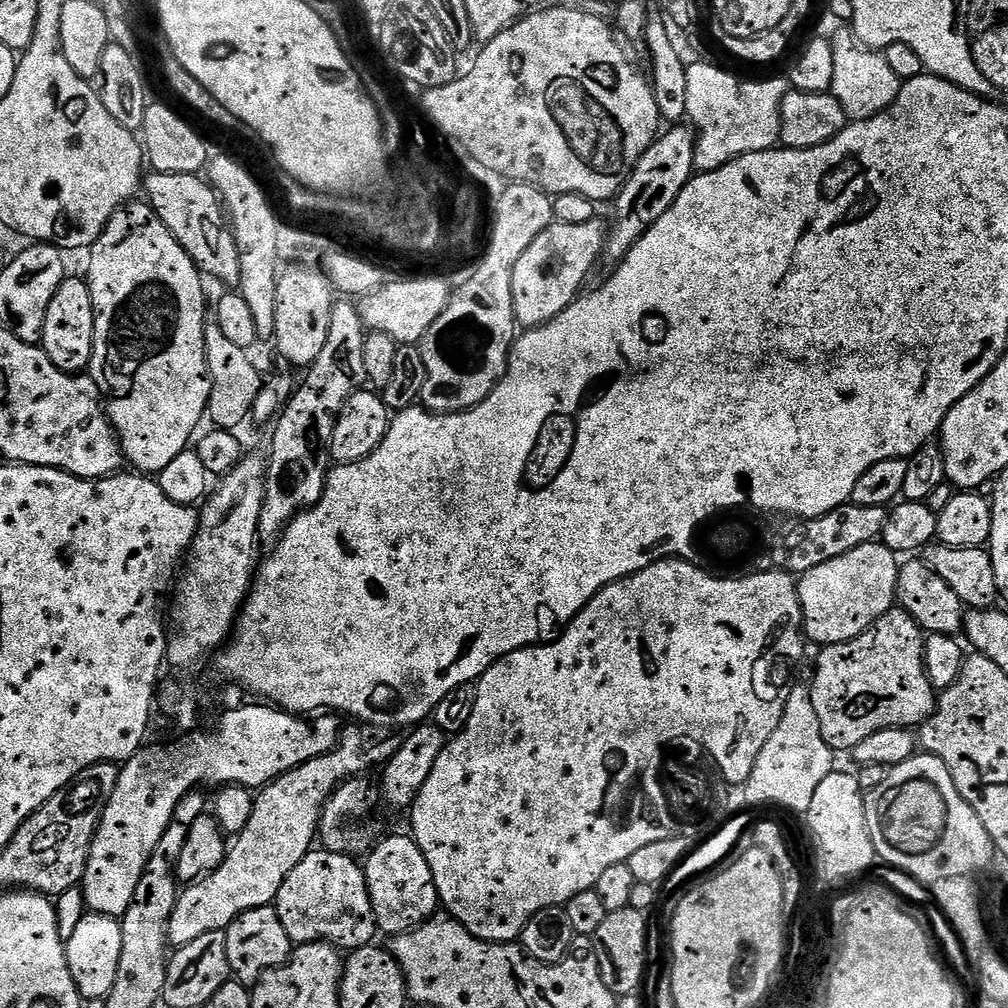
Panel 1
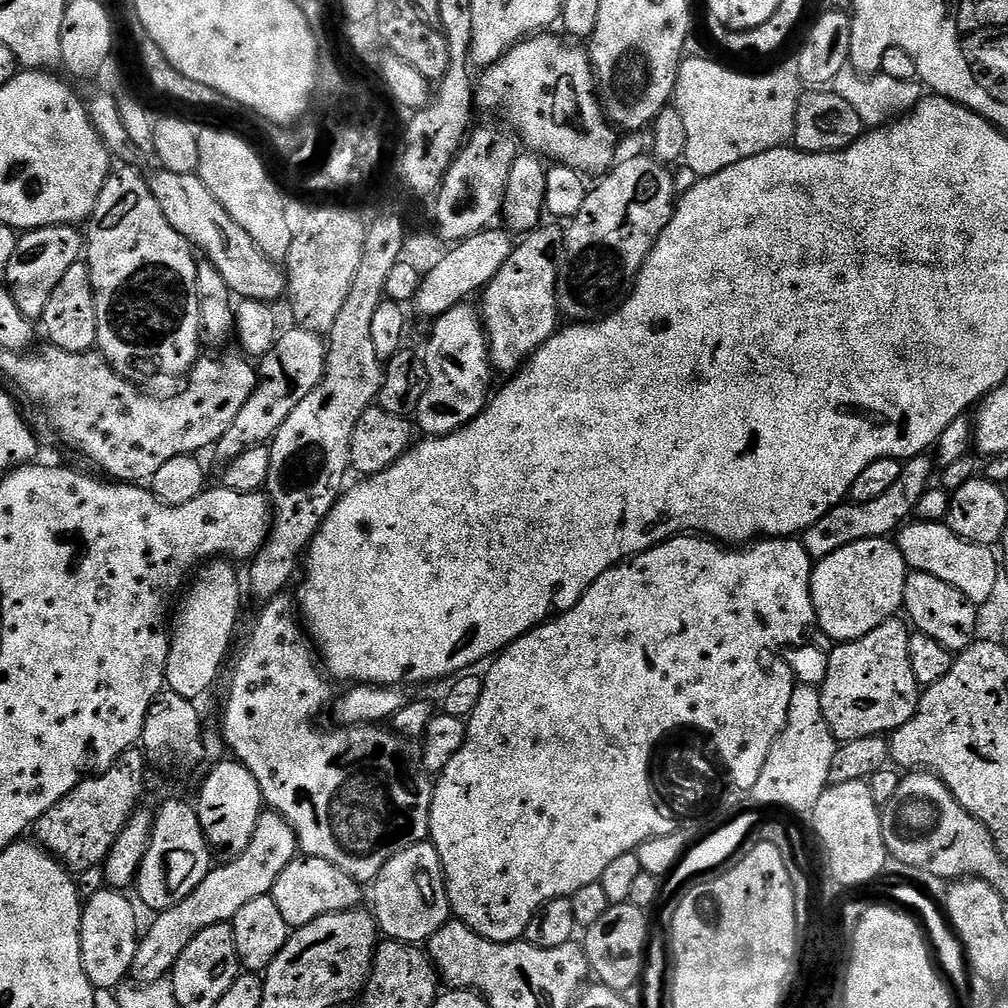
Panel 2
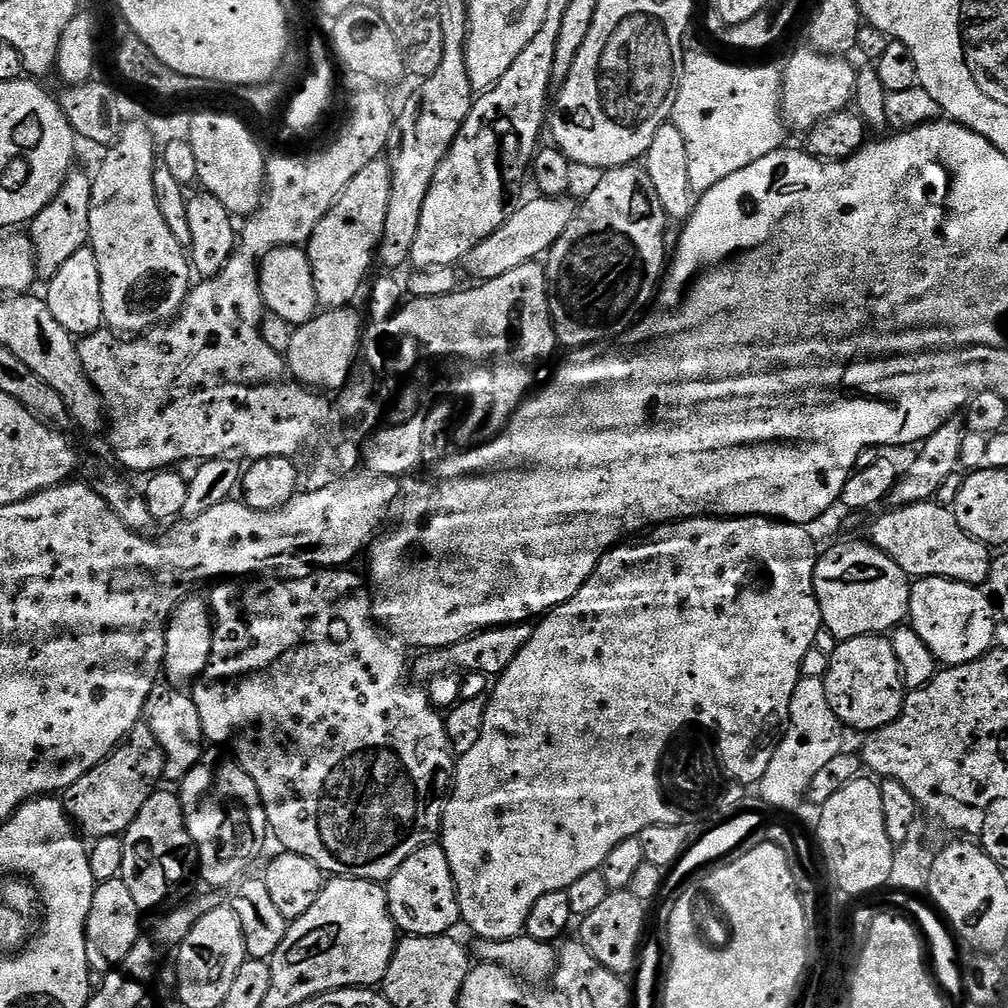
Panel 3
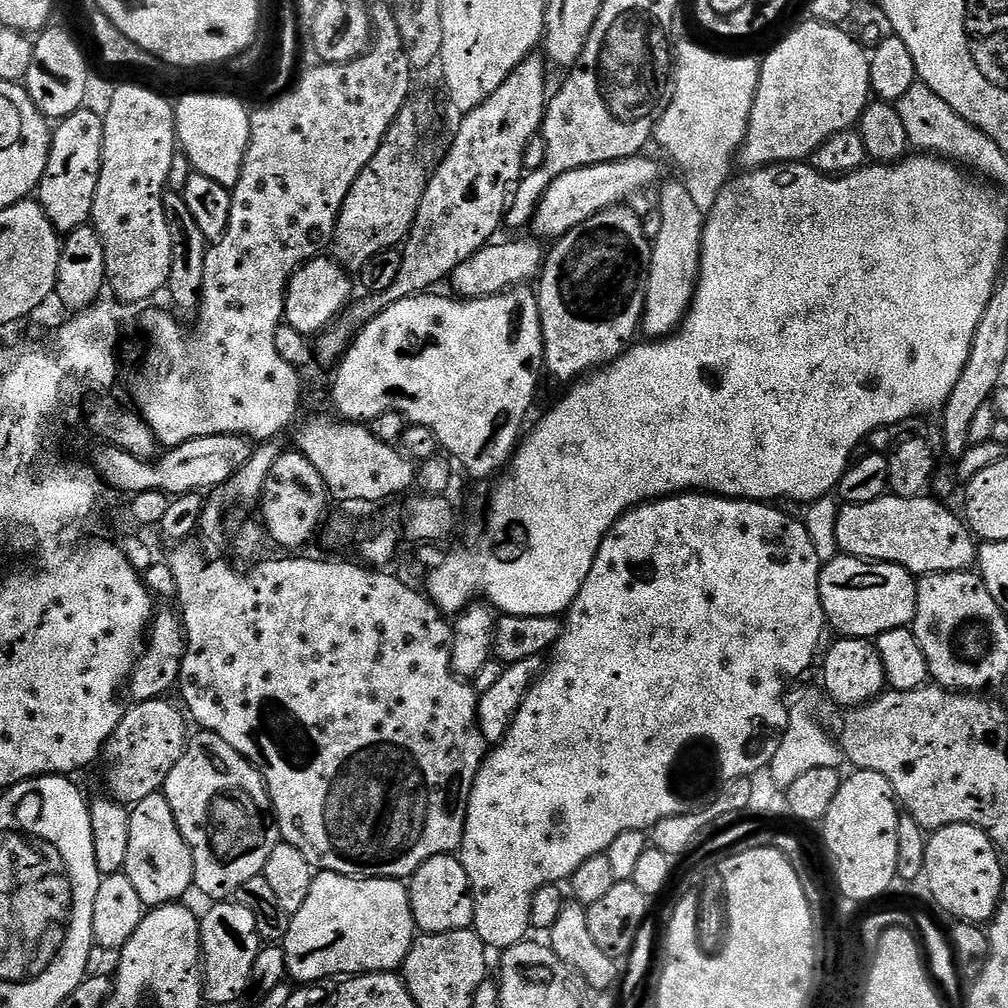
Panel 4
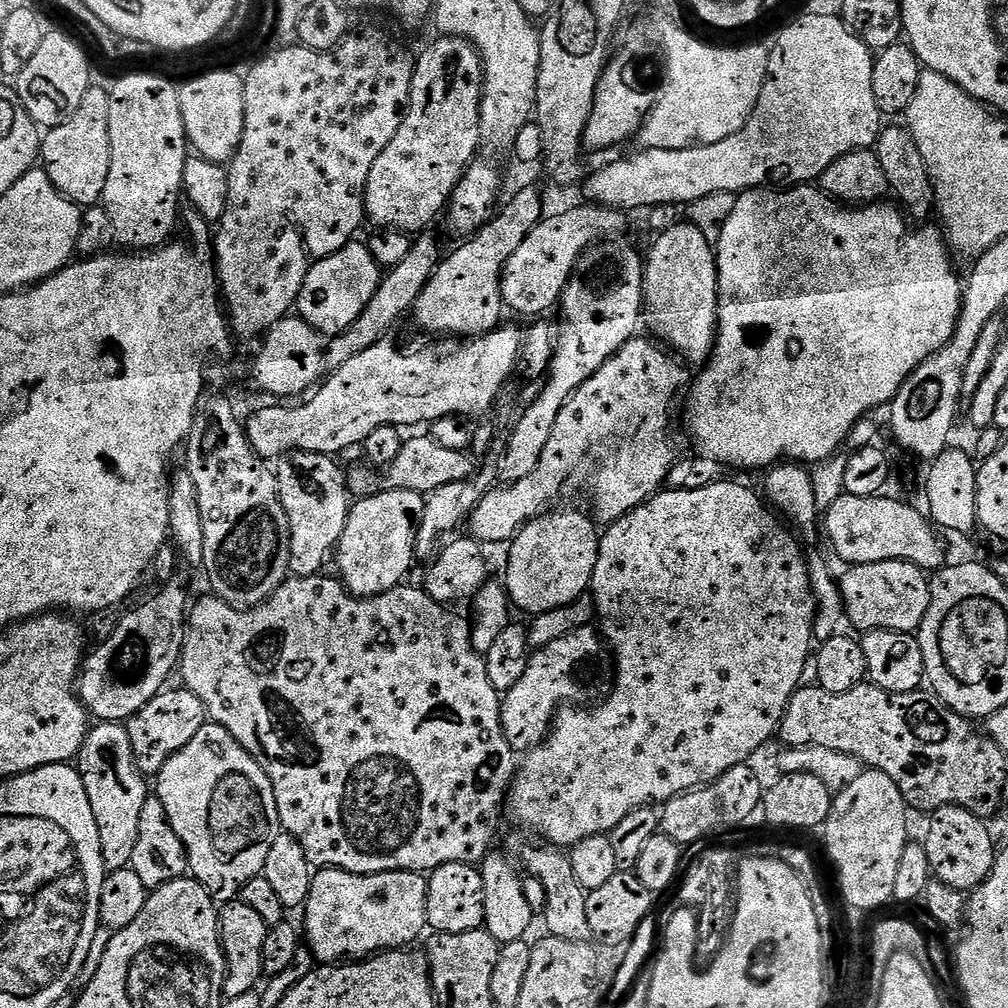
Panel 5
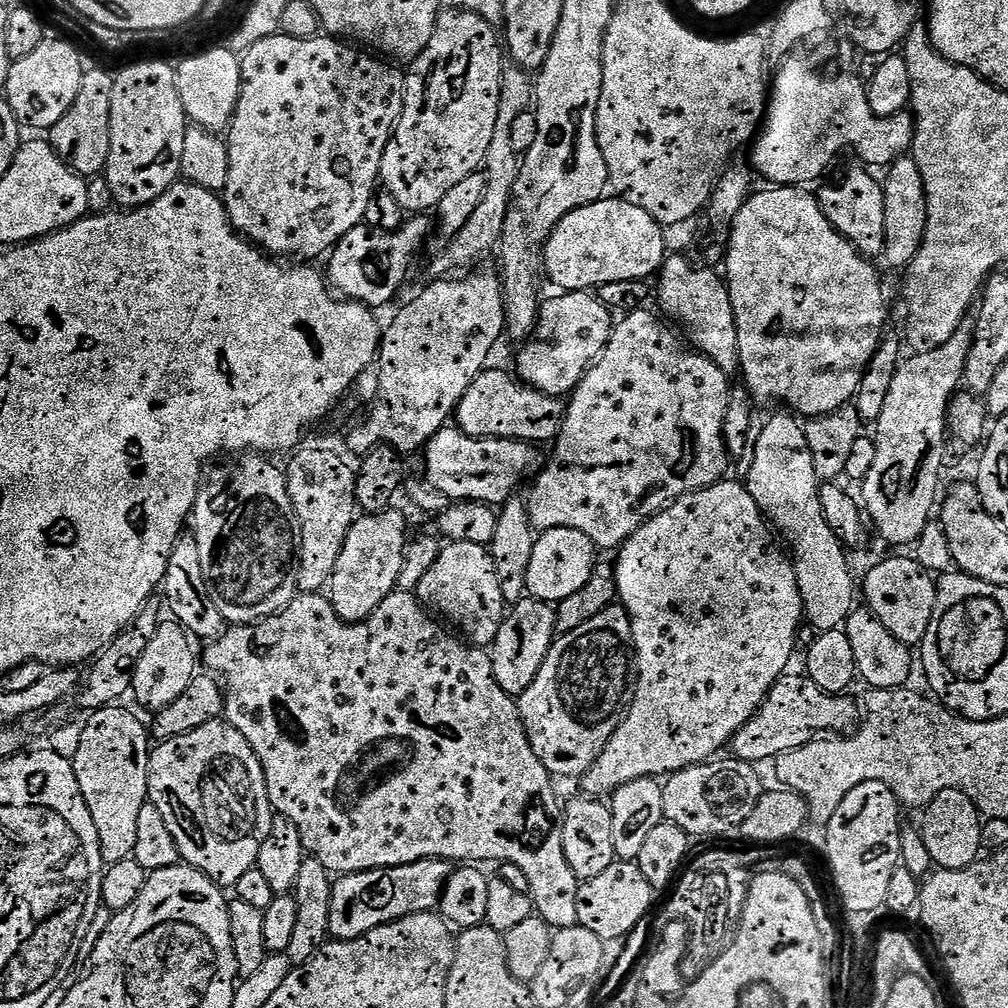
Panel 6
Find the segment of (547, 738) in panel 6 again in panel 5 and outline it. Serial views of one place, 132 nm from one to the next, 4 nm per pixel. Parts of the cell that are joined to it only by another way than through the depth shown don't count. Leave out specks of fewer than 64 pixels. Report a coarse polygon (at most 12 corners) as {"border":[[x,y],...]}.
{"border":[[595,627],[528,657],[503,693],[517,754],[548,737],[565,705],[599,701],[610,652]]}

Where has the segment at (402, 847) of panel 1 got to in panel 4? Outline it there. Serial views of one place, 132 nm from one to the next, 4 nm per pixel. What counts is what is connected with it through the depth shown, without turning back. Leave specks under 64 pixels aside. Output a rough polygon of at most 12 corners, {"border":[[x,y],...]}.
{"border":[[455,855],[407,885],[421,933],[472,928],[470,878]]}

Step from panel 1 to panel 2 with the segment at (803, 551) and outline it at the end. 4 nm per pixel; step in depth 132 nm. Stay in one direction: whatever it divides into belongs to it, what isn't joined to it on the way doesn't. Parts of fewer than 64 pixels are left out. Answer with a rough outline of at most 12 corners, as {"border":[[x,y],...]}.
{"border":[[931,455],[874,502],[831,508],[802,534],[813,561],[891,537],[933,483]]}

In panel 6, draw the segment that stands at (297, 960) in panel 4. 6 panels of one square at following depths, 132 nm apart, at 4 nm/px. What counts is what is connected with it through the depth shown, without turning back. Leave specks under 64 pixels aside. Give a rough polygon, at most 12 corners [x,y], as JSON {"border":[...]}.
{"border":[[447,860],[349,872],[333,883],[330,933],[365,936],[433,911]]}

